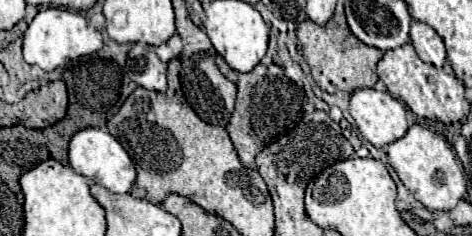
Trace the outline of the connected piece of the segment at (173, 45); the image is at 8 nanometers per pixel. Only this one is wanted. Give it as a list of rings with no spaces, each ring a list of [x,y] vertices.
[[[173,34],[171,40],[167,40],[165,44],[157,46],[155,52],[157,52],[157,56],[167,64],[171,58],[177,58],[177,56],[179,56],[181,46],[183,46],[183,44],[181,44],[181,36],[179,36],[179,34]]]

